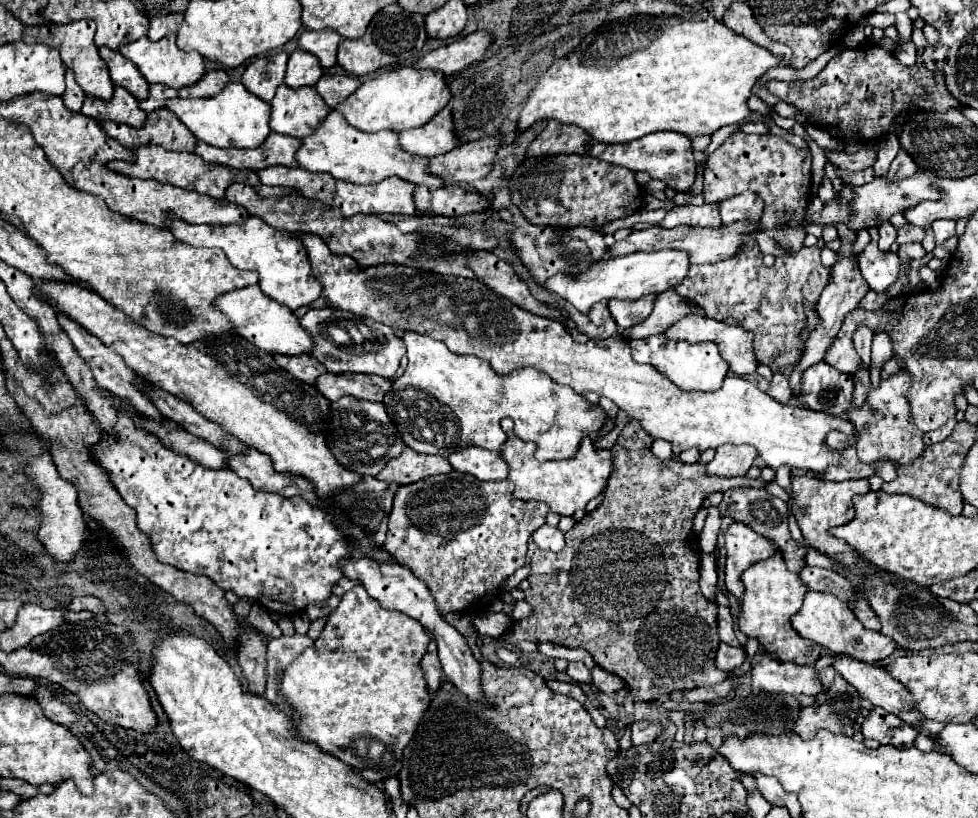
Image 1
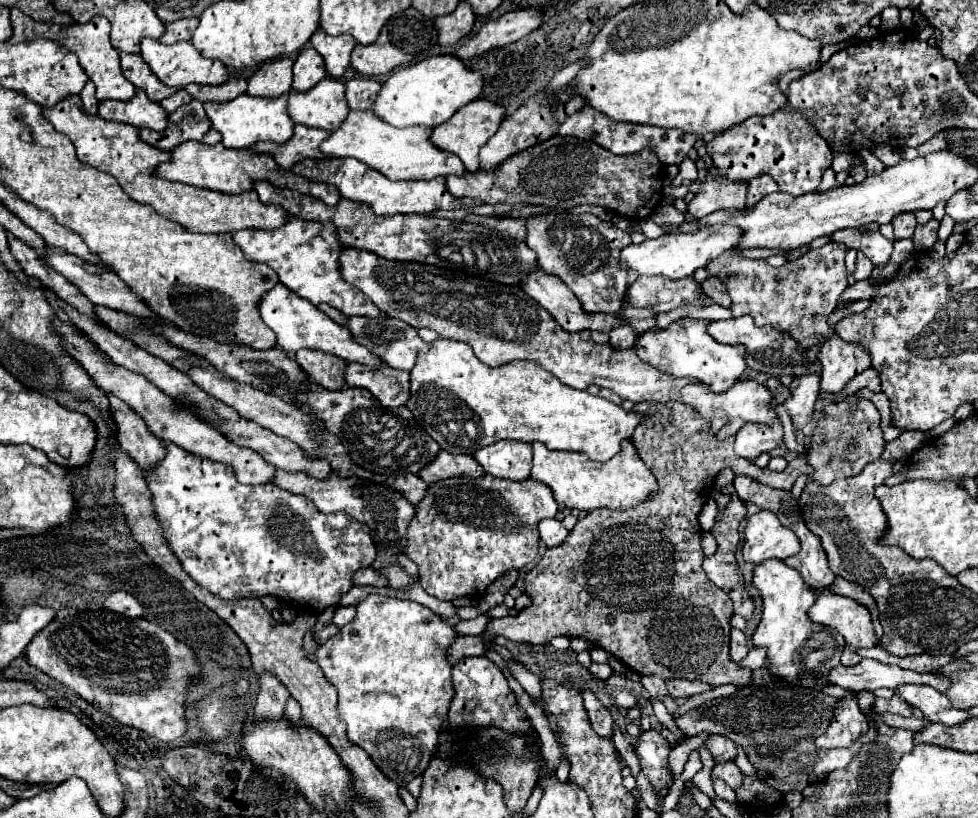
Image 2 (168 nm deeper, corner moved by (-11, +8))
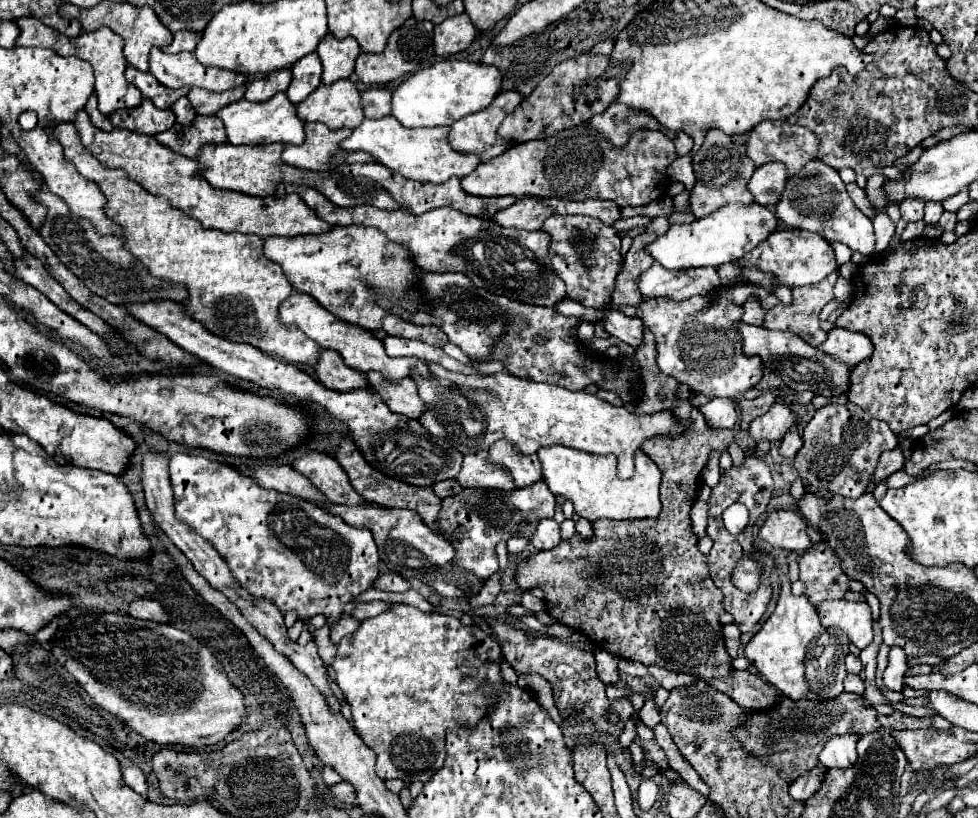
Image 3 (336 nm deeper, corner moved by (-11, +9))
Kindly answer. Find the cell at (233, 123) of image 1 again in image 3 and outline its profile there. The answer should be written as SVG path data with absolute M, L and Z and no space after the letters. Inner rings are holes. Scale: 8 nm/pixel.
M276 93L270 101L250 103L240 99L232 105L226 105L216 113L224 121L228 143L232 145L258 145L258 143L292 143L300 145L304 141L304 123L296 115L296 107L288 101L286 93Z

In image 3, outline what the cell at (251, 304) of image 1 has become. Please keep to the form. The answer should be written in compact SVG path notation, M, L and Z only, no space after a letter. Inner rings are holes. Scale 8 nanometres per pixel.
M294 291L290 297L284 299L284 303L280 305L278 313L280 313L280 323L298 327L306 337L310 337L312 341L316 341L322 349L334 349L334 351L338 351L342 355L344 363L348 367L352 367L352 369L358 369L358 371L380 371L390 381L408 377L410 371L412 371L412 367L422 377L430 375L428 369L426 369L426 365L424 365L424 361L420 361L416 357L396 357L396 359L388 357L380 339L376 339L370 331L366 331L366 329L362 329L358 325L340 321L338 317L334 317L332 313L328 313L320 303L316 303L314 297L308 297L304 293Z

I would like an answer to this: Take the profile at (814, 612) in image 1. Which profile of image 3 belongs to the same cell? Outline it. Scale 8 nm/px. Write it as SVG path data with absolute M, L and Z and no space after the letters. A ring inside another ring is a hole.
M824 601L818 617L824 627L840 627L858 649L872 643L872 615L866 601Z

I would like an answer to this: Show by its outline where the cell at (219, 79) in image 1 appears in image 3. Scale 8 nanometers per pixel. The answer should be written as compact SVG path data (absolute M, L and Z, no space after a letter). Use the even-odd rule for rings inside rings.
M240 85L240 87L224 91L224 93L212 93L212 91L204 91L200 87L192 87L188 93L188 99L198 115L216 115L218 109L222 109L224 105L240 101L244 97L244 91L246 91L246 85Z

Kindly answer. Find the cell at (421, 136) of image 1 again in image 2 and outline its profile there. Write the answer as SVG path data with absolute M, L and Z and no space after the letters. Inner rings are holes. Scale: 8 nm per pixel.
M474 100L470 102L468 106L460 108L448 122L440 124L434 128L432 132L432 142L446 150L446 152L452 152L456 154L464 166L470 170L470 172L476 172L480 168L480 160L478 160L478 150L488 142L488 138L498 130L500 122L504 120L504 106L502 104L496 104L496 102L488 102L488 100Z

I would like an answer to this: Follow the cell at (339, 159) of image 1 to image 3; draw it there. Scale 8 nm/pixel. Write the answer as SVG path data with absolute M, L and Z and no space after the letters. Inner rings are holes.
M392 115L382 119L364 119L350 137L340 141L340 147L346 151L366 151L384 167L412 181L444 183L450 177L464 177L472 173L480 163L476 155L462 155L448 145L448 127L408 129Z

